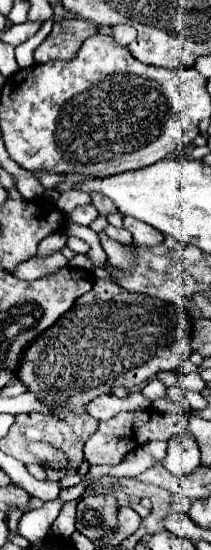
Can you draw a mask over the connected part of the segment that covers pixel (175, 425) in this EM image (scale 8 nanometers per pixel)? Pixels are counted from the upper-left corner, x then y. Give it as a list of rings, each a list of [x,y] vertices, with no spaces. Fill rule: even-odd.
[[[125,411],[125,413],[115,415],[109,421],[99,423],[99,429],[87,441],[85,459],[89,459],[91,463],[99,463],[99,465],[117,465],[129,451],[137,449],[139,445],[147,441],[153,441],[153,439],[169,441],[173,435],[187,433],[187,425],[189,425],[189,417],[185,413],[161,415],[157,411]]]

